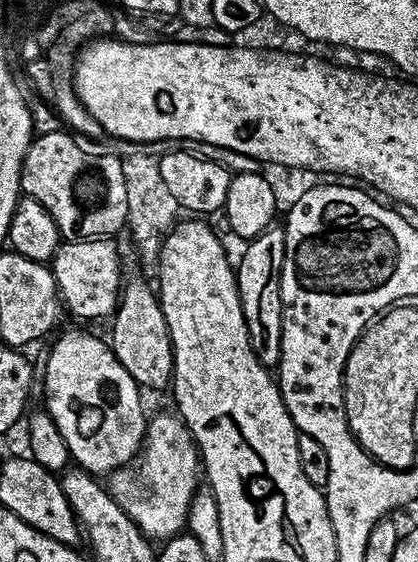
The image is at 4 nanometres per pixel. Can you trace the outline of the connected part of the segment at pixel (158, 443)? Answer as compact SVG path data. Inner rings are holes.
M177 415L149 417L146 425L146 438L142 442L140 455L136 464L139 468L130 466L125 469L126 475L126 500L124 496L124 507L126 513L136 522L136 526L145 536L154 542L165 542L171 536L177 536L187 527L187 516L189 506L194 495L200 488L200 457L198 445L194 443L193 436L186 429L185 424Z

